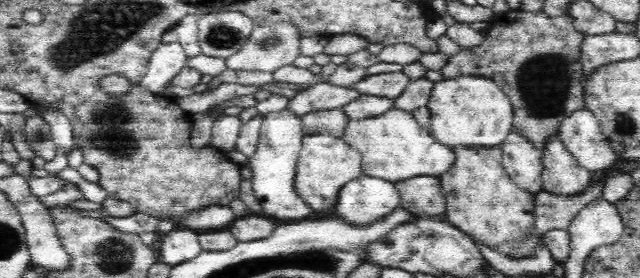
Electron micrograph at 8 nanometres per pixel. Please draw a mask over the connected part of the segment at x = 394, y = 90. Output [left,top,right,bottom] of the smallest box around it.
[352,70,411,100]

